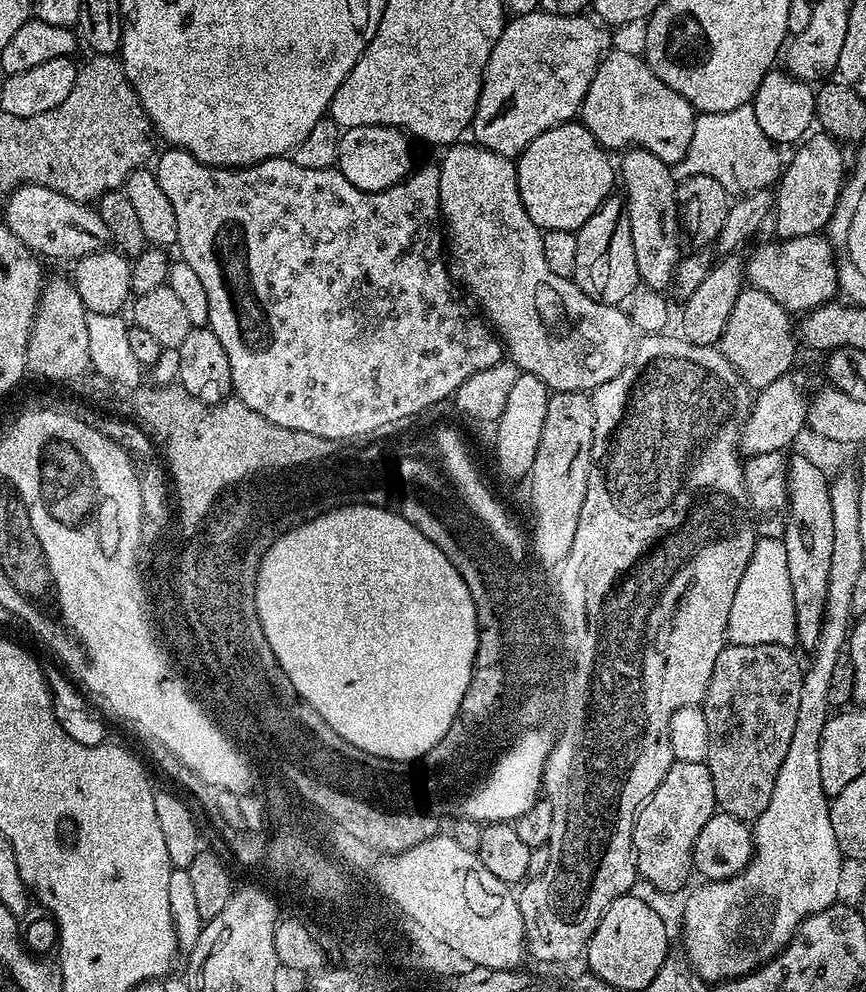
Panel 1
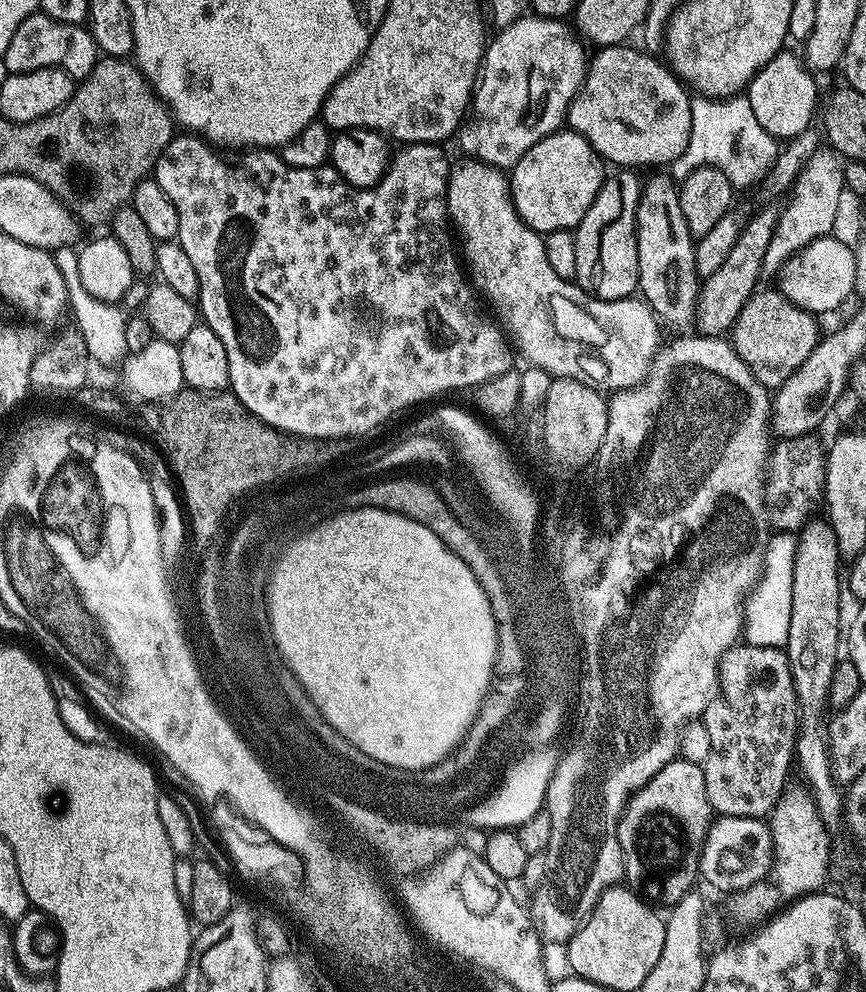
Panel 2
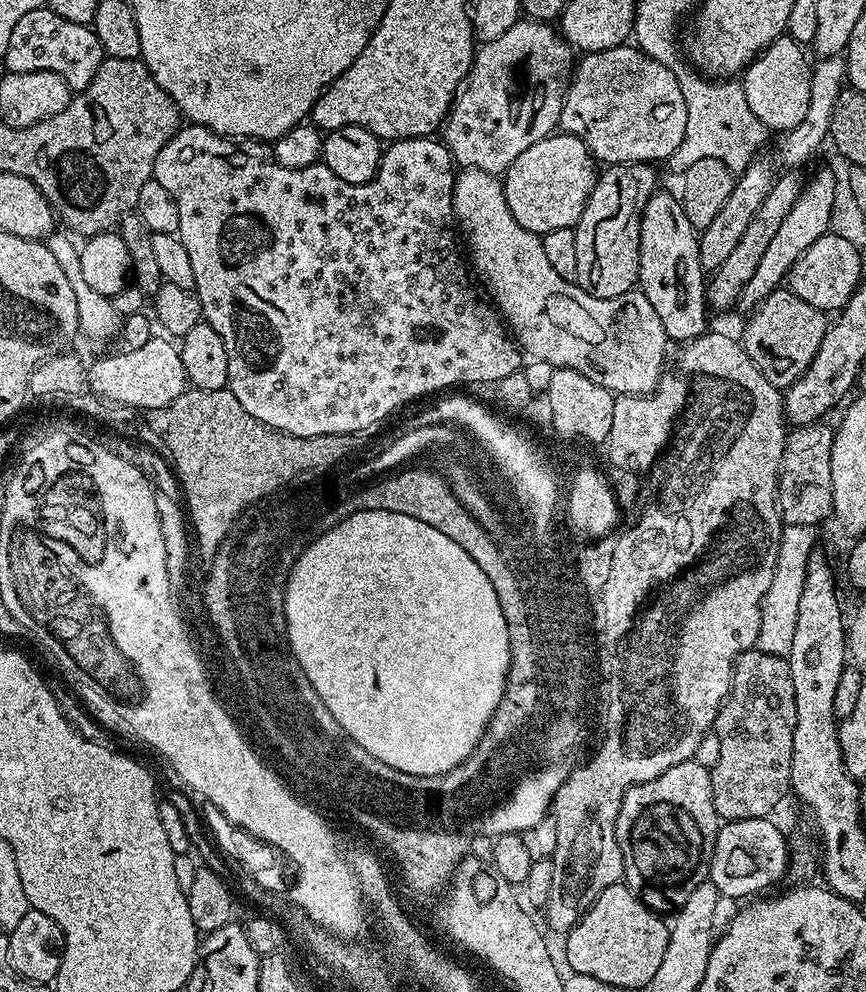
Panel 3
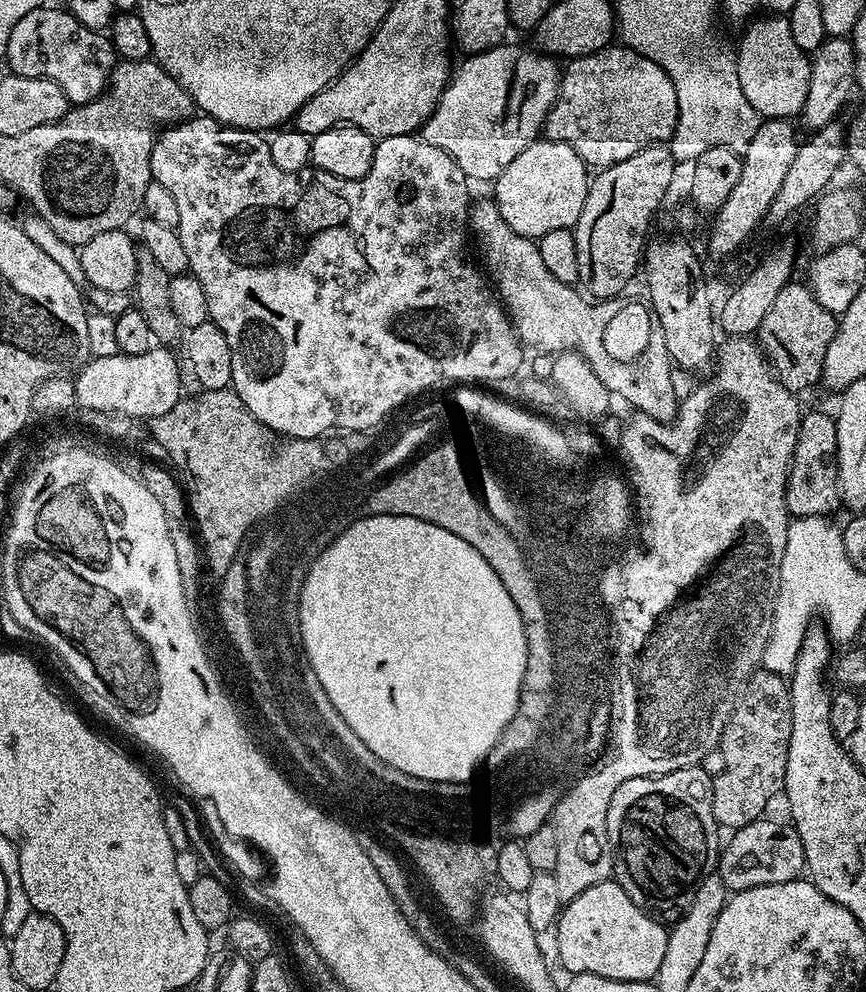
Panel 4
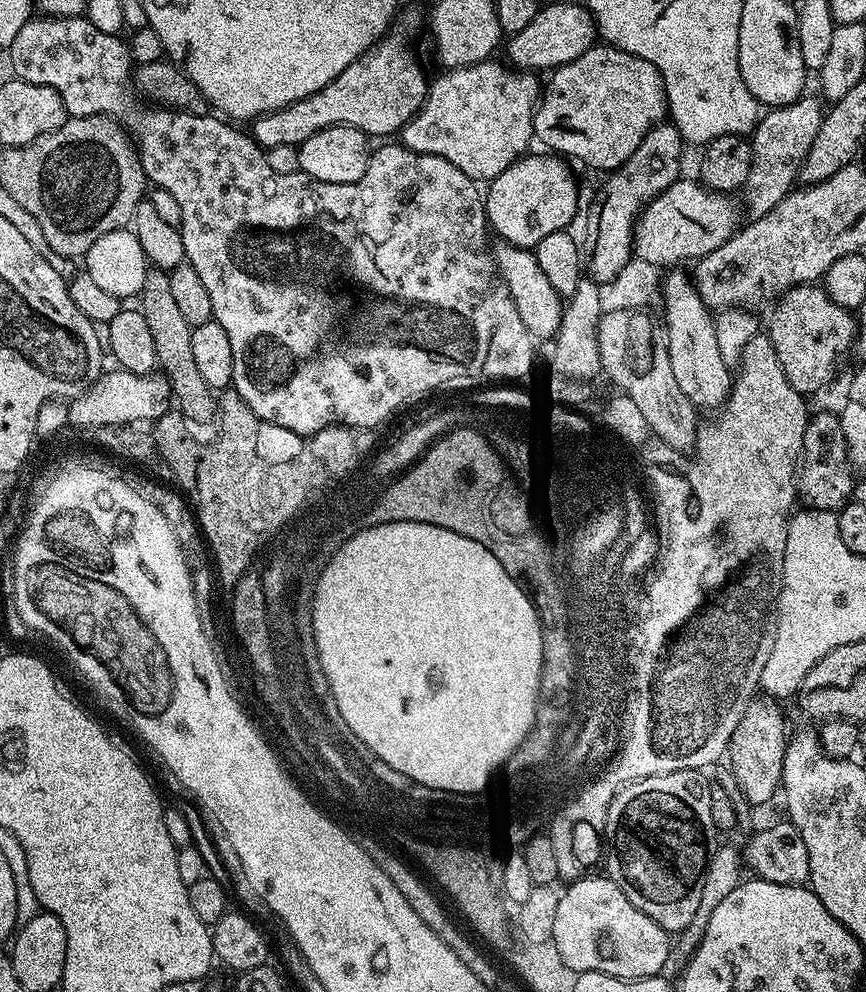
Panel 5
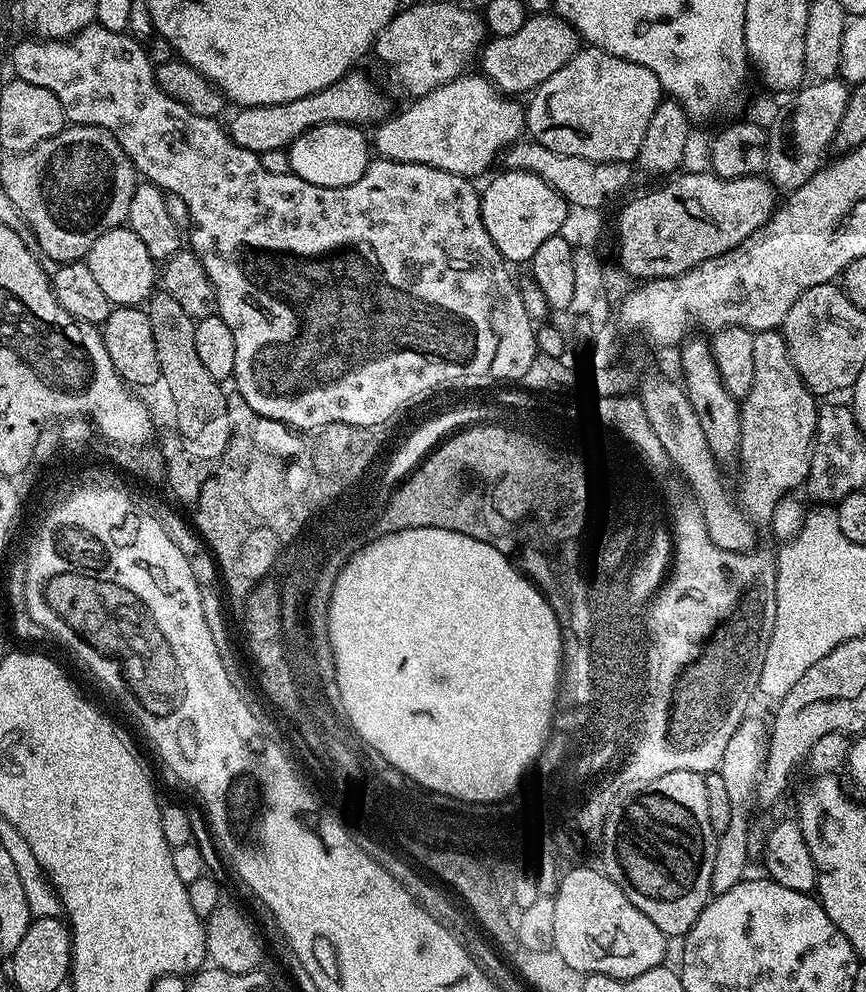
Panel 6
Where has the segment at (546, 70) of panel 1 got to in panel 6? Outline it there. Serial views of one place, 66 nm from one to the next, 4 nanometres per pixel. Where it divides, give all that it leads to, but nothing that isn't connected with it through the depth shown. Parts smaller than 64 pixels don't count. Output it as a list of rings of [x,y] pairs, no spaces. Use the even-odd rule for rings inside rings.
[[[465,74],[430,94],[415,97],[409,108],[375,125],[374,152],[394,162],[434,166],[450,174],[477,178],[526,132],[526,112],[519,99],[500,91],[483,74]]]

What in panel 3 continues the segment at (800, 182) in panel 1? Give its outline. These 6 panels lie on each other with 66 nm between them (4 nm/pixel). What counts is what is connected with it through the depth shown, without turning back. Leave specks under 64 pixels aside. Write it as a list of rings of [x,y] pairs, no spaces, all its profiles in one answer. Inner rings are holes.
[[[820,168],[813,176],[809,175],[804,181],[804,188],[798,194],[790,214],[782,221],[782,227],[770,238],[764,257],[758,261],[758,270],[746,284],[746,290],[740,295],[739,307],[751,310],[769,296],[773,290],[785,283],[788,271],[818,242],[818,238],[829,235],[832,224],[832,211],[836,208],[836,176],[828,168]]]

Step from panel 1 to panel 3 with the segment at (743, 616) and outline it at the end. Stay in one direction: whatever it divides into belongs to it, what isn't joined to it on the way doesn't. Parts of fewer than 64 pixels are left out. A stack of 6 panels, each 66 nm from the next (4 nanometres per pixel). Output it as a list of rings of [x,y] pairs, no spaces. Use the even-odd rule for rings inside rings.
[[[807,524],[802,526],[787,525],[780,538],[780,549],[776,554],[776,569],[772,591],[768,593],[760,610],[760,639],[758,648],[761,652],[772,652],[776,656],[787,657],[792,645],[792,627],[798,614],[798,598],[804,581],[804,571],[808,565],[808,555],[814,551],[812,544],[816,536]]]

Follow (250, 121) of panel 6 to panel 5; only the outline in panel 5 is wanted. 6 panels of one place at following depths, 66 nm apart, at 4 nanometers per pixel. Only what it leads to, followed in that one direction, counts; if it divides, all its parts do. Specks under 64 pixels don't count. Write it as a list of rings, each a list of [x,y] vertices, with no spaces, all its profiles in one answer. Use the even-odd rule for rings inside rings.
[[[392,30],[364,51],[364,55],[350,62],[350,66],[346,66],[338,78],[322,86],[322,90],[295,100],[277,112],[256,117],[251,121],[250,135],[265,150],[283,144],[298,146],[306,142],[310,134],[335,124],[354,126],[369,138],[392,138],[423,106],[429,83],[429,77],[424,77],[424,68],[407,38]]]

